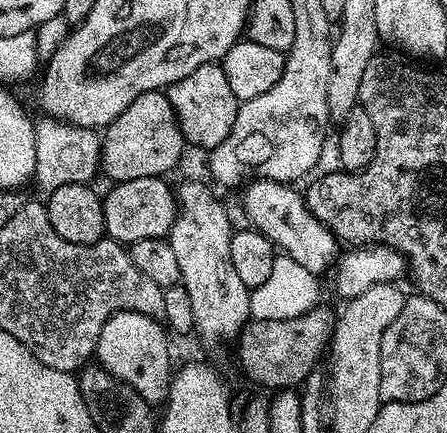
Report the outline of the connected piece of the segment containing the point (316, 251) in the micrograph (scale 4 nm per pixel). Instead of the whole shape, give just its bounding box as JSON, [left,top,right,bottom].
[240,178,340,277]

